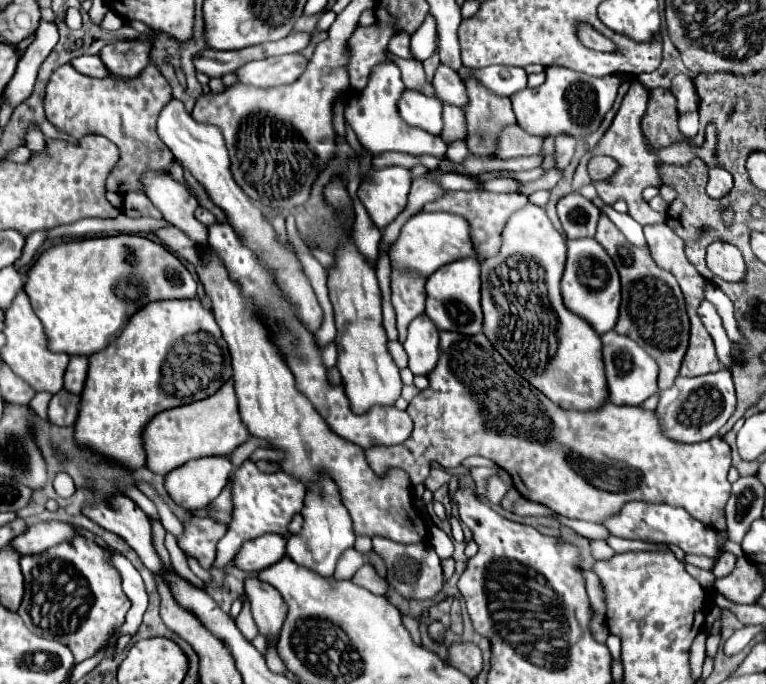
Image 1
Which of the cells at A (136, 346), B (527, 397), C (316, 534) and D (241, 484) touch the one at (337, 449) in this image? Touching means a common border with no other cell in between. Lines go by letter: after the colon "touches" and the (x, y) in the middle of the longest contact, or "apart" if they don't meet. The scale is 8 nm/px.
A: touches (223, 339)
B: touches (387, 470)
C: touches (340, 499)
D: touches (293, 477)

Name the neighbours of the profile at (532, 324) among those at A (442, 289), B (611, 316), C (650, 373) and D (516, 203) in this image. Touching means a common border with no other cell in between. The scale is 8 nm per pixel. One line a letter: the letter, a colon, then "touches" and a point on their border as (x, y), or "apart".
A: touches (480, 298)
B: touches (563, 300)
C: touches (604, 367)
D: touches (500, 238)

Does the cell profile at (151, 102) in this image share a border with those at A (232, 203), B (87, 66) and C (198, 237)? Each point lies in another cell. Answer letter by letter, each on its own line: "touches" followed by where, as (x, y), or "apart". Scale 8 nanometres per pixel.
A: touches (162, 141)
B: touches (87, 75)
C: touches (144, 174)

